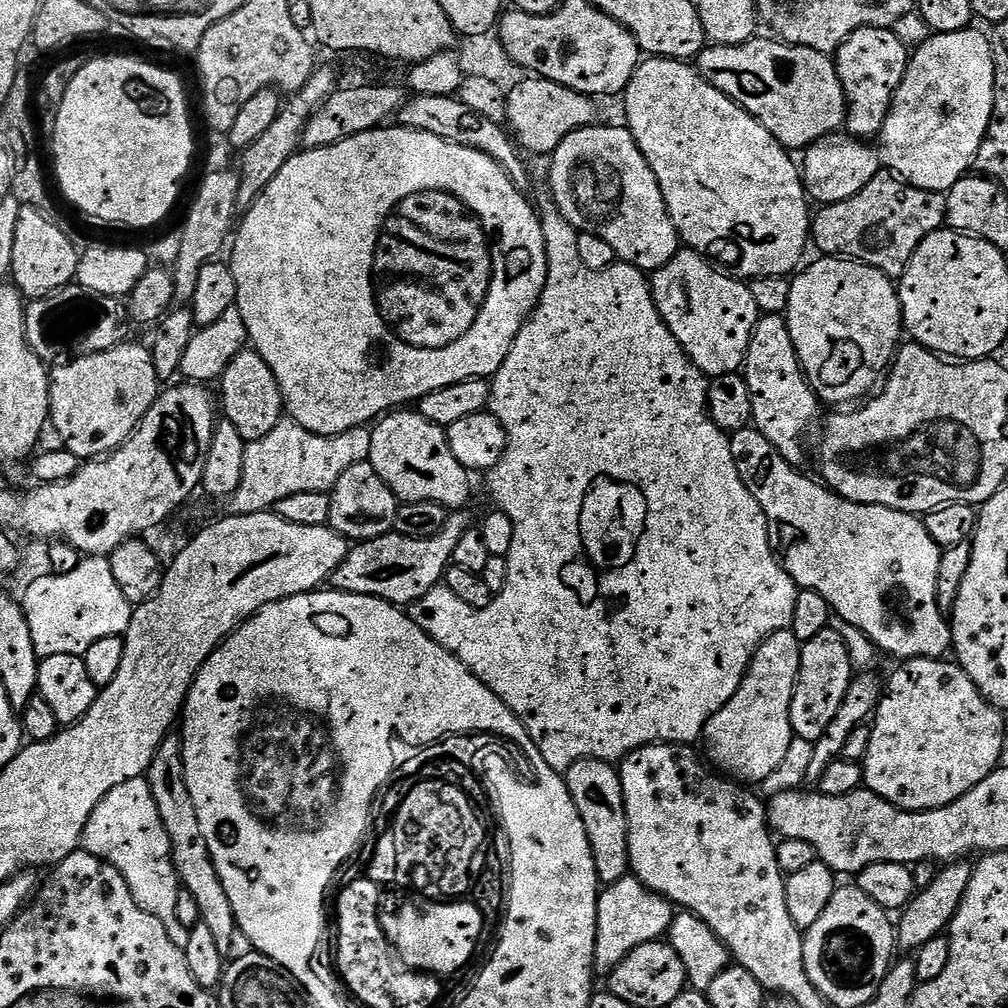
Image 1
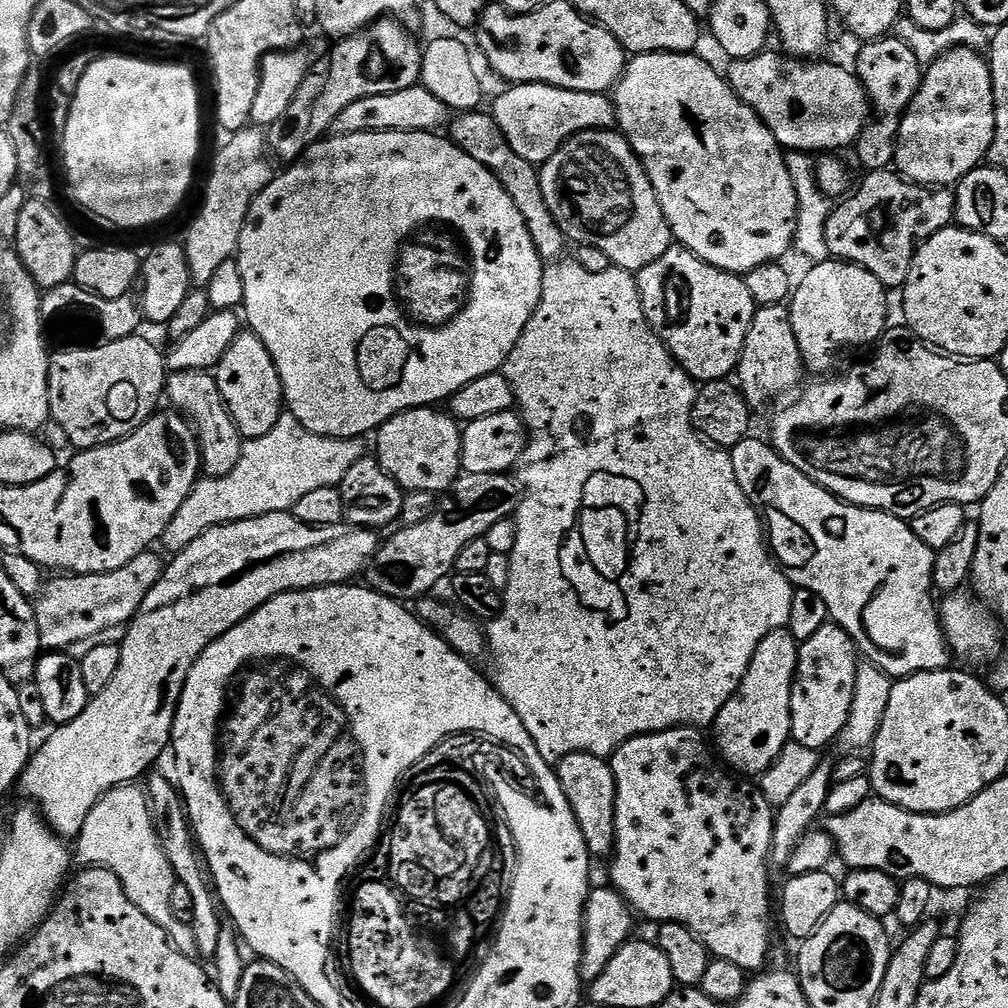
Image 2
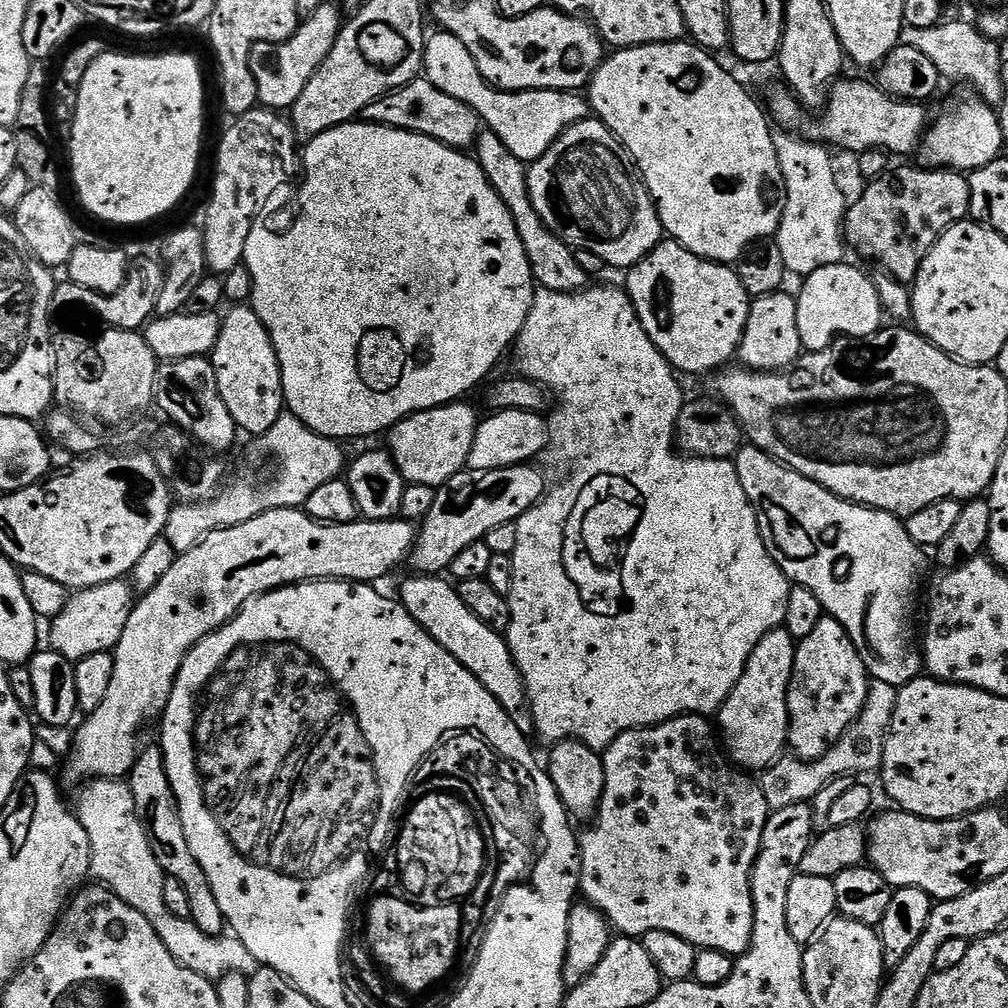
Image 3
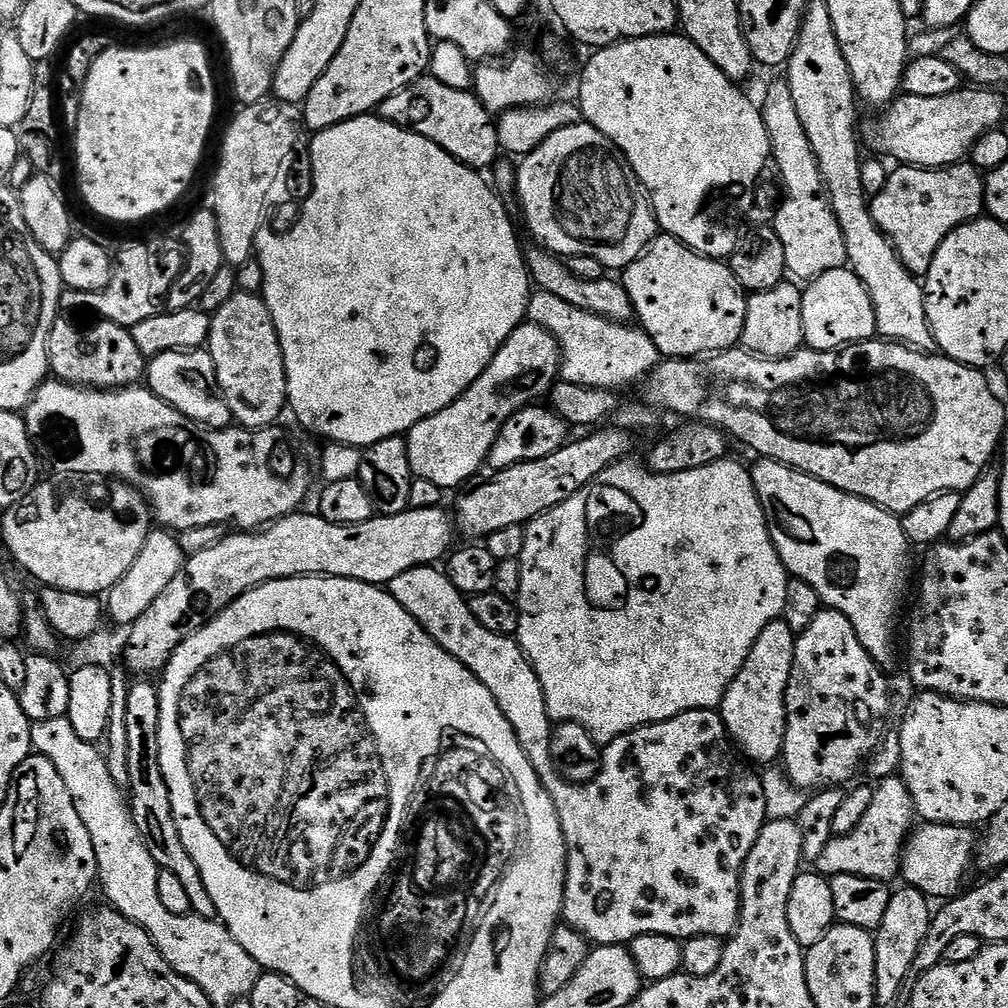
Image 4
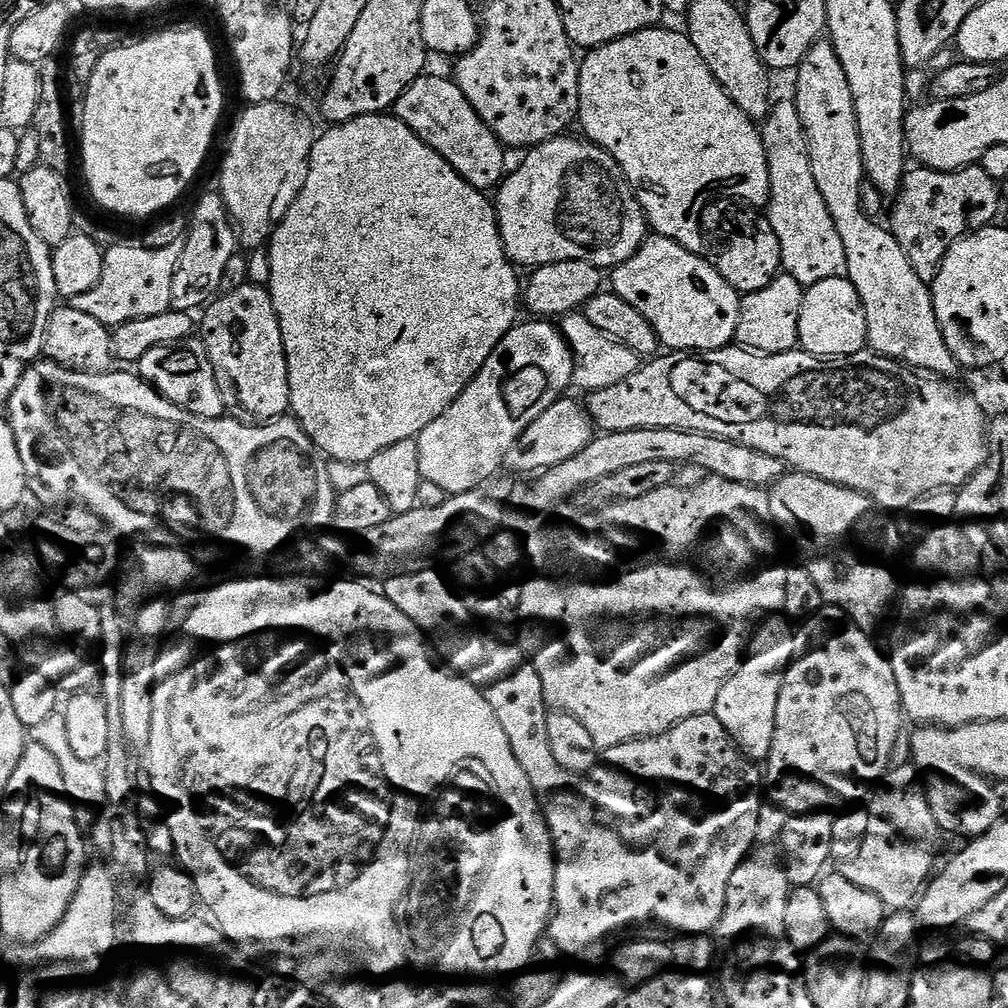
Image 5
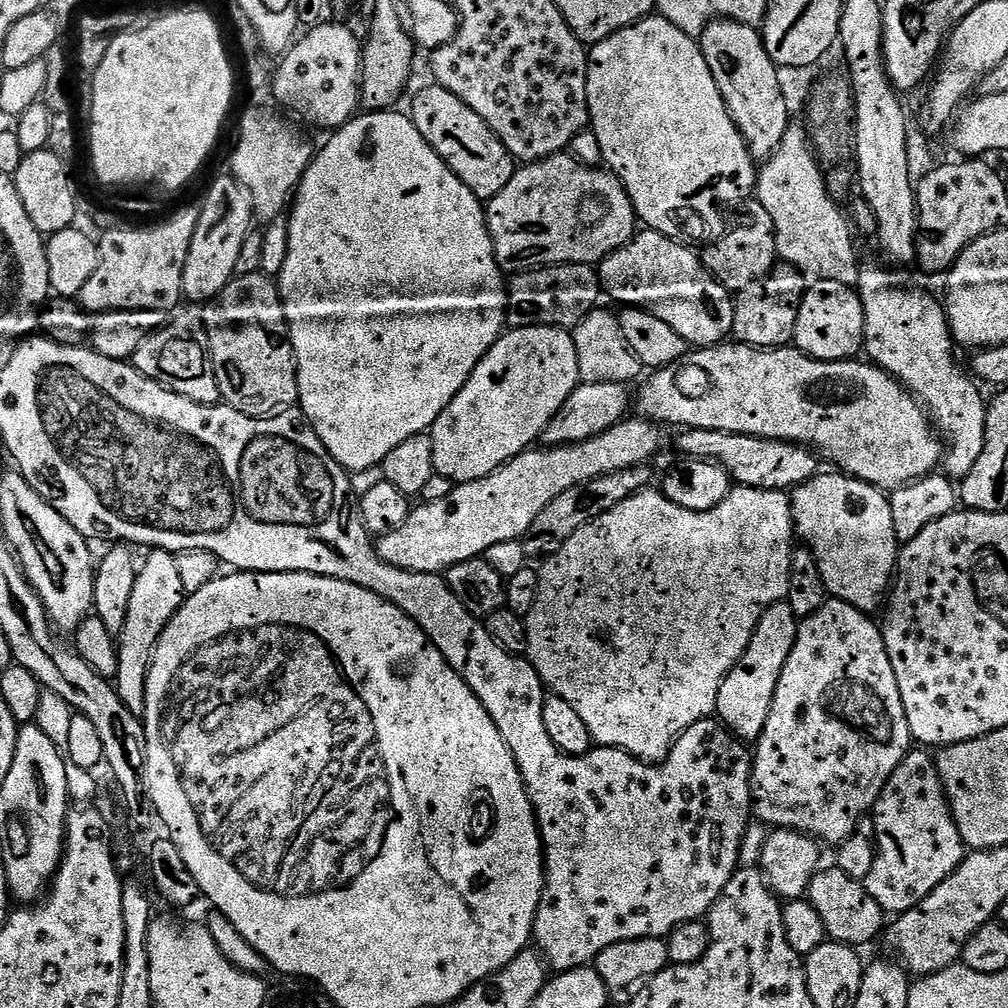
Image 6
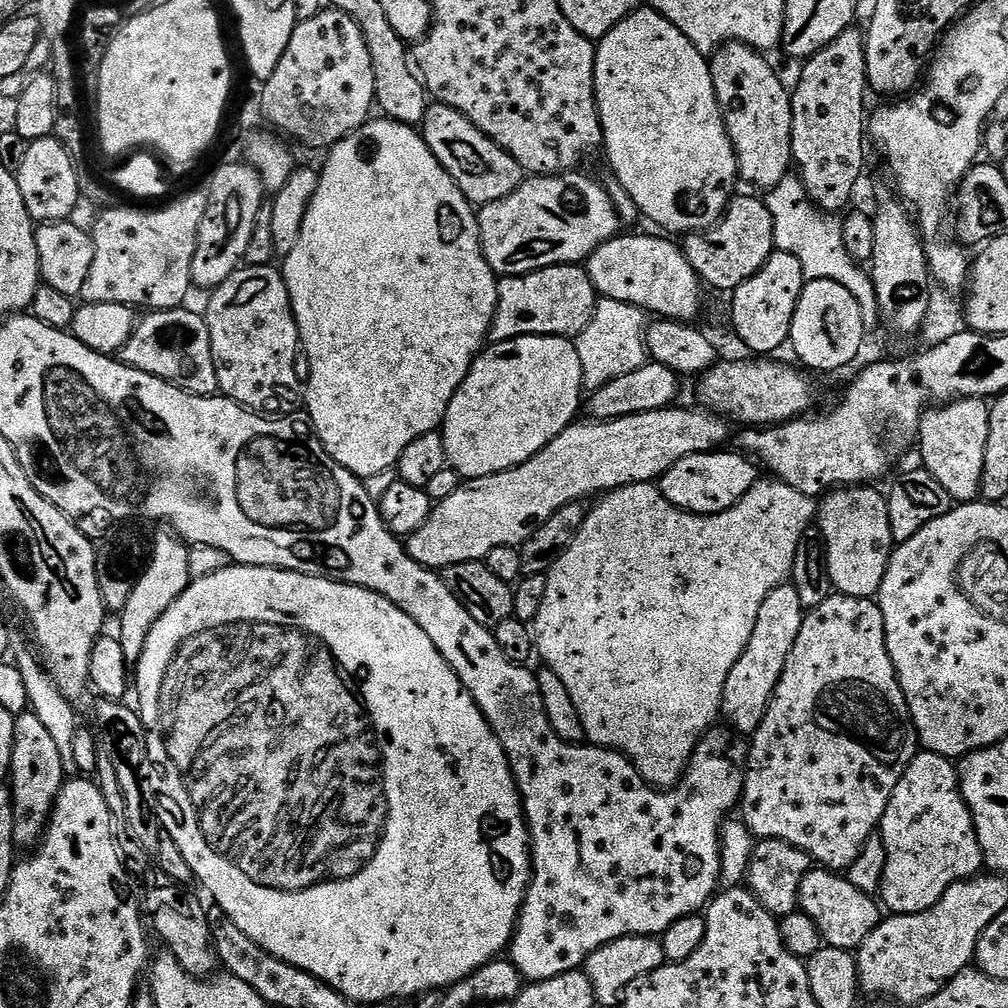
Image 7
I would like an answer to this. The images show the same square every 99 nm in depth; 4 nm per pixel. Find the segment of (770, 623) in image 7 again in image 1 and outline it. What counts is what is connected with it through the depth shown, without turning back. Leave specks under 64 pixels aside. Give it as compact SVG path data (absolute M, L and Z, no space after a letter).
M791 630L766 637L756 647L738 690L729 696L722 710L713 712L704 725L702 745L708 751L707 759L725 777L748 786L763 785L792 749L794 733L790 722L790 702L800 669L801 647L802 641Z

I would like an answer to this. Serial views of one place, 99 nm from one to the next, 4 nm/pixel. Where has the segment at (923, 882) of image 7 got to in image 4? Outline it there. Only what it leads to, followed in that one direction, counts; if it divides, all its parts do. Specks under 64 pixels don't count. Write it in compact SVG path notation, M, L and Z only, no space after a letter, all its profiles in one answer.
M899 775L879 781L872 793L872 805L866 810L862 822L845 836L833 836L822 850L822 858L814 862L815 871L826 877L854 874L871 880L892 882L900 876L900 858L904 855L904 845L913 831L914 809L912 796Z

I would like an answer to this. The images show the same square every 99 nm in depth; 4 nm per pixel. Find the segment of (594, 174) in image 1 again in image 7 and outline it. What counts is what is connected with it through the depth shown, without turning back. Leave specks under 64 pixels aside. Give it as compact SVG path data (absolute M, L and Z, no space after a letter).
M580 170L561 172L559 176L533 175L519 184L506 198L502 198L498 202L490 202L479 209L480 245L484 247L484 257L488 260L488 265L500 278L505 276L525 276L527 272L537 272L543 268L558 266L559 264L583 265L588 257L594 254L594 250L598 250L598 246L602 246L607 240L611 240L613 236L621 231L620 216L616 212L619 212L618 205L613 202L609 189L607 187L603 188L598 181L591 180L588 176L583 176Z

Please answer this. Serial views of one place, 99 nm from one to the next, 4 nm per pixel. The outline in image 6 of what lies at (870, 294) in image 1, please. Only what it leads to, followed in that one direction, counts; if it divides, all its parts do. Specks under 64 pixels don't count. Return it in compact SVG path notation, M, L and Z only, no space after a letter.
M833 280L815 281L800 303L795 347L813 360L847 360L861 351L863 342L864 311L859 295L846 284Z

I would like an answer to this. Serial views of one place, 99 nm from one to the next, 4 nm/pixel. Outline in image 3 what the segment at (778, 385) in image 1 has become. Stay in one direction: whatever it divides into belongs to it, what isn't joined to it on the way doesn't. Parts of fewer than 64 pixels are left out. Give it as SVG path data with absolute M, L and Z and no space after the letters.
M788 290L755 297L748 309L748 321L740 339L739 363L754 372L783 372L791 368L800 359L804 348L798 334L797 314L796 296Z

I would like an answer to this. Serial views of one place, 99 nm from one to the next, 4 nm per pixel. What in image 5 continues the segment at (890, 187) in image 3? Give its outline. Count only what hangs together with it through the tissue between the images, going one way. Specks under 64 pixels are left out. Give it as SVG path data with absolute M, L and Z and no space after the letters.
M923 166L905 171L900 191L894 196L896 205L890 208L890 231L898 238L898 246L906 250L906 258L910 258L918 278L931 282L954 242L995 221L992 219L1000 212L1000 188L982 166L960 168L957 172L939 172Z

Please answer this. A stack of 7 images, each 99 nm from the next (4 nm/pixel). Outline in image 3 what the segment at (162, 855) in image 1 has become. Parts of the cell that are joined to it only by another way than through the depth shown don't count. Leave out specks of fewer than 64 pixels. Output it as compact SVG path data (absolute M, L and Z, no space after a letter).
M93 779L83 785L84 793L80 796L78 817L89 835L92 851L91 875L97 876L99 883L108 888L115 896L122 898L134 910L138 910L155 926L158 938L166 942L166 950L186 970L202 974L207 980L219 982L233 972L251 973L257 967L256 959L246 950L246 946L237 943L236 956L228 956L227 939L208 936L190 918L175 916L166 910L164 901L164 881L166 879L154 850L150 850L148 835L140 815L136 812L136 803L132 789L123 779Z

